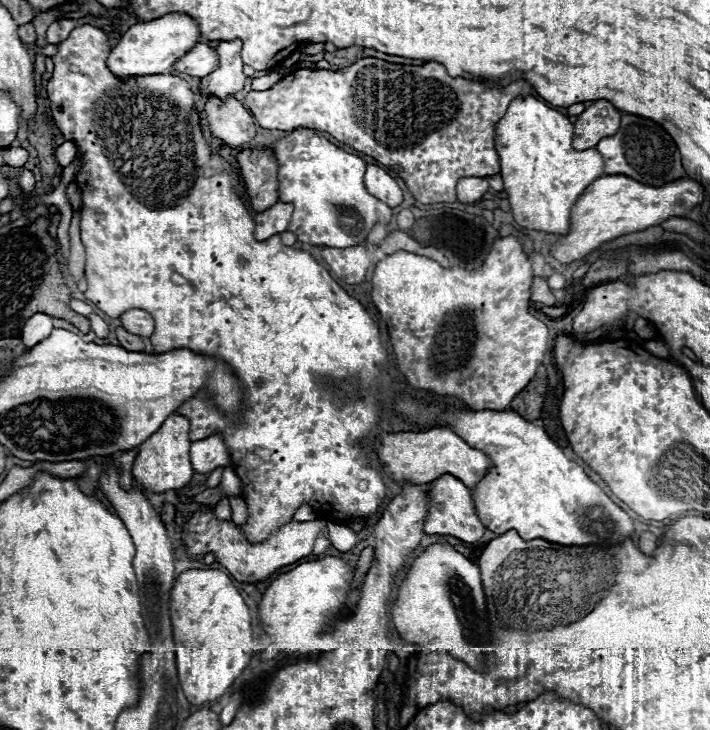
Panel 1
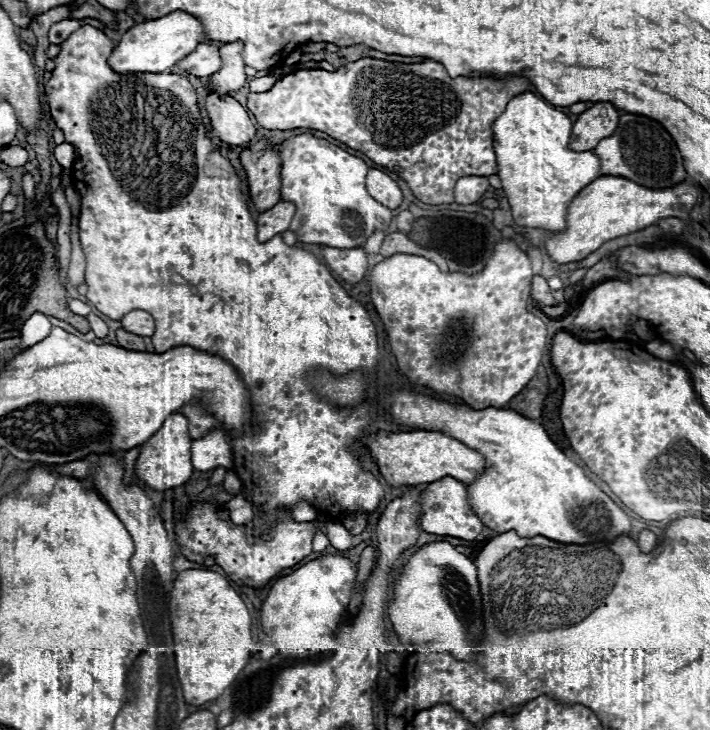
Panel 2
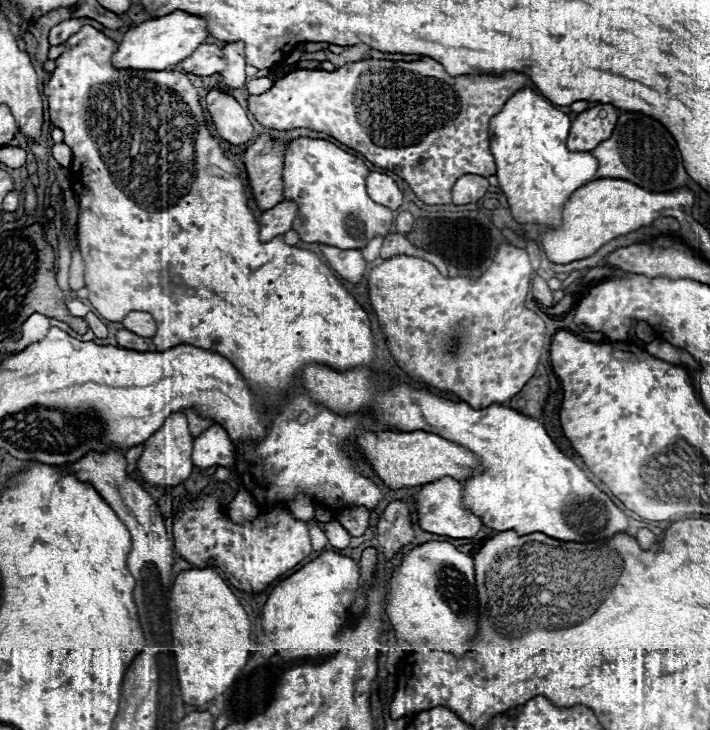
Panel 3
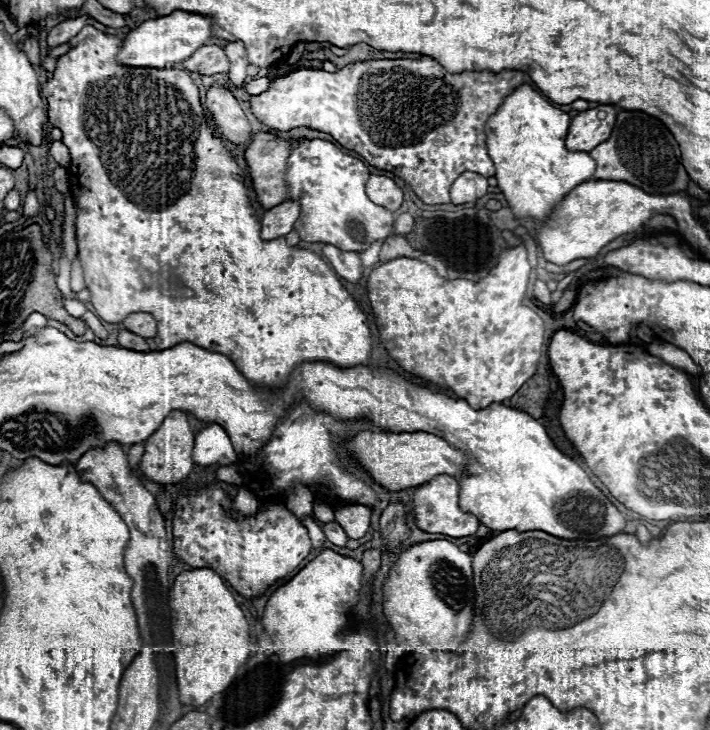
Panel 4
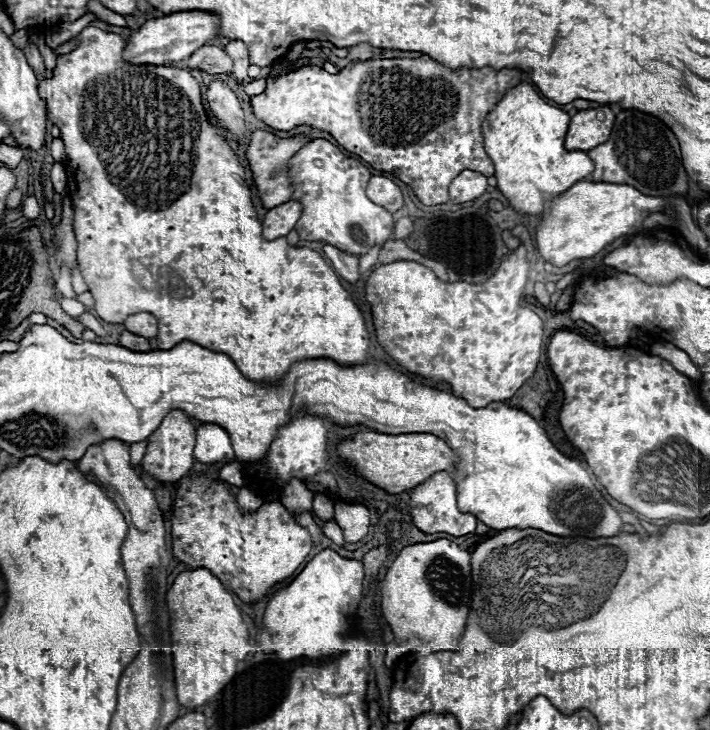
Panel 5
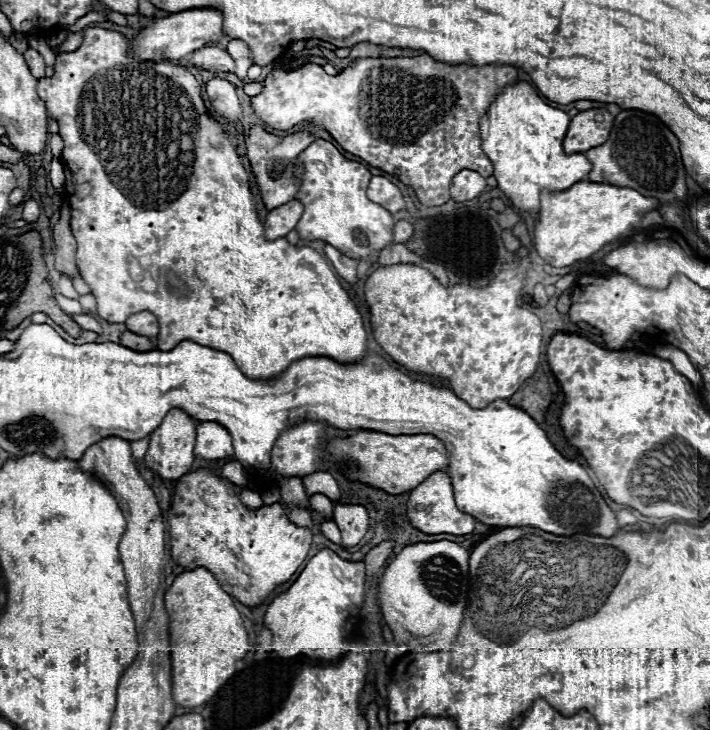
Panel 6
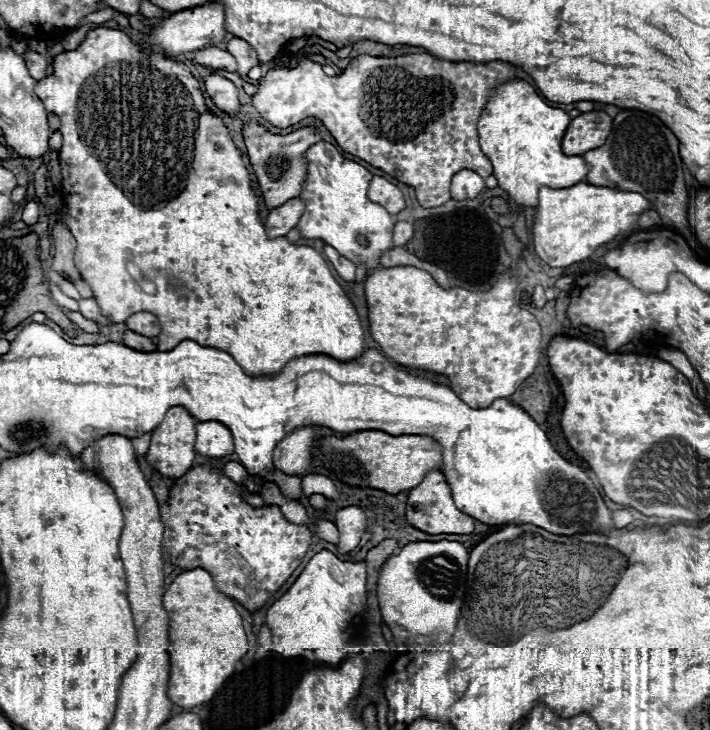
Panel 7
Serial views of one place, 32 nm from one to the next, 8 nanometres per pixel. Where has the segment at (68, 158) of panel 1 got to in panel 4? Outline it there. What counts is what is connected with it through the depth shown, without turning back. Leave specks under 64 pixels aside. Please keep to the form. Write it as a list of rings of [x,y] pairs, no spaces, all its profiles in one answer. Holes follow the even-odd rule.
[[[60,140],[52,142],[52,146],[50,146],[50,154],[52,154],[52,158],[54,158],[58,164],[68,166],[68,148],[66,148]]]

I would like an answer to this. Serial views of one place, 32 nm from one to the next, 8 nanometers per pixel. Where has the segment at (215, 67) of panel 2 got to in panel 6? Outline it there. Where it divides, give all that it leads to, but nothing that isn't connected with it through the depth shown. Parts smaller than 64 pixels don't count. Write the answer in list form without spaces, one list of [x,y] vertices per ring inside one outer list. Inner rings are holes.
[[[204,46],[204,48],[196,50],[190,56],[190,64],[200,66],[204,70],[210,70],[214,74],[216,72],[234,72],[236,70],[234,58],[226,50],[220,50],[218,46]]]

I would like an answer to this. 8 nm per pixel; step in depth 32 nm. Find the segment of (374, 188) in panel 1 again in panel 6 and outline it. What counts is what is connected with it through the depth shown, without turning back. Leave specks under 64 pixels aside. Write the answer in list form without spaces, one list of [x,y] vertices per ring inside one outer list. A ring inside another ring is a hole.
[[[374,176],[368,186],[368,198],[380,206],[384,206],[388,212],[398,212],[404,208],[404,198],[398,186],[394,186],[390,180],[382,176]]]

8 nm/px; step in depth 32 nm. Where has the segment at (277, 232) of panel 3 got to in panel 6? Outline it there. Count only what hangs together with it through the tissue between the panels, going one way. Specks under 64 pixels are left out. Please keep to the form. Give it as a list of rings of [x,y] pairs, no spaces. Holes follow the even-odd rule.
[[[290,200],[274,210],[270,210],[270,214],[266,216],[264,228],[266,228],[266,238],[268,240],[276,240],[286,236],[300,220],[304,212],[304,206],[300,200]]]

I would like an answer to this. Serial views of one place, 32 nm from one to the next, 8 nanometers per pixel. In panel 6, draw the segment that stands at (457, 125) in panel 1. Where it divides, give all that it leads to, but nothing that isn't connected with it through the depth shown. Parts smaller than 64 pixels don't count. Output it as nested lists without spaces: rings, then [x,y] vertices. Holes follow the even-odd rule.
[[[428,54],[412,58],[356,58],[338,76],[328,76],[322,66],[306,62],[296,70],[272,70],[264,78],[262,92],[252,98],[252,108],[268,126],[278,130],[288,130],[306,120],[328,130],[346,152],[412,186],[422,206],[442,206],[450,200],[448,188],[460,170],[474,170],[484,178],[492,176],[494,166],[482,152],[478,122],[496,94],[514,82],[518,82],[514,66],[452,66]]]

